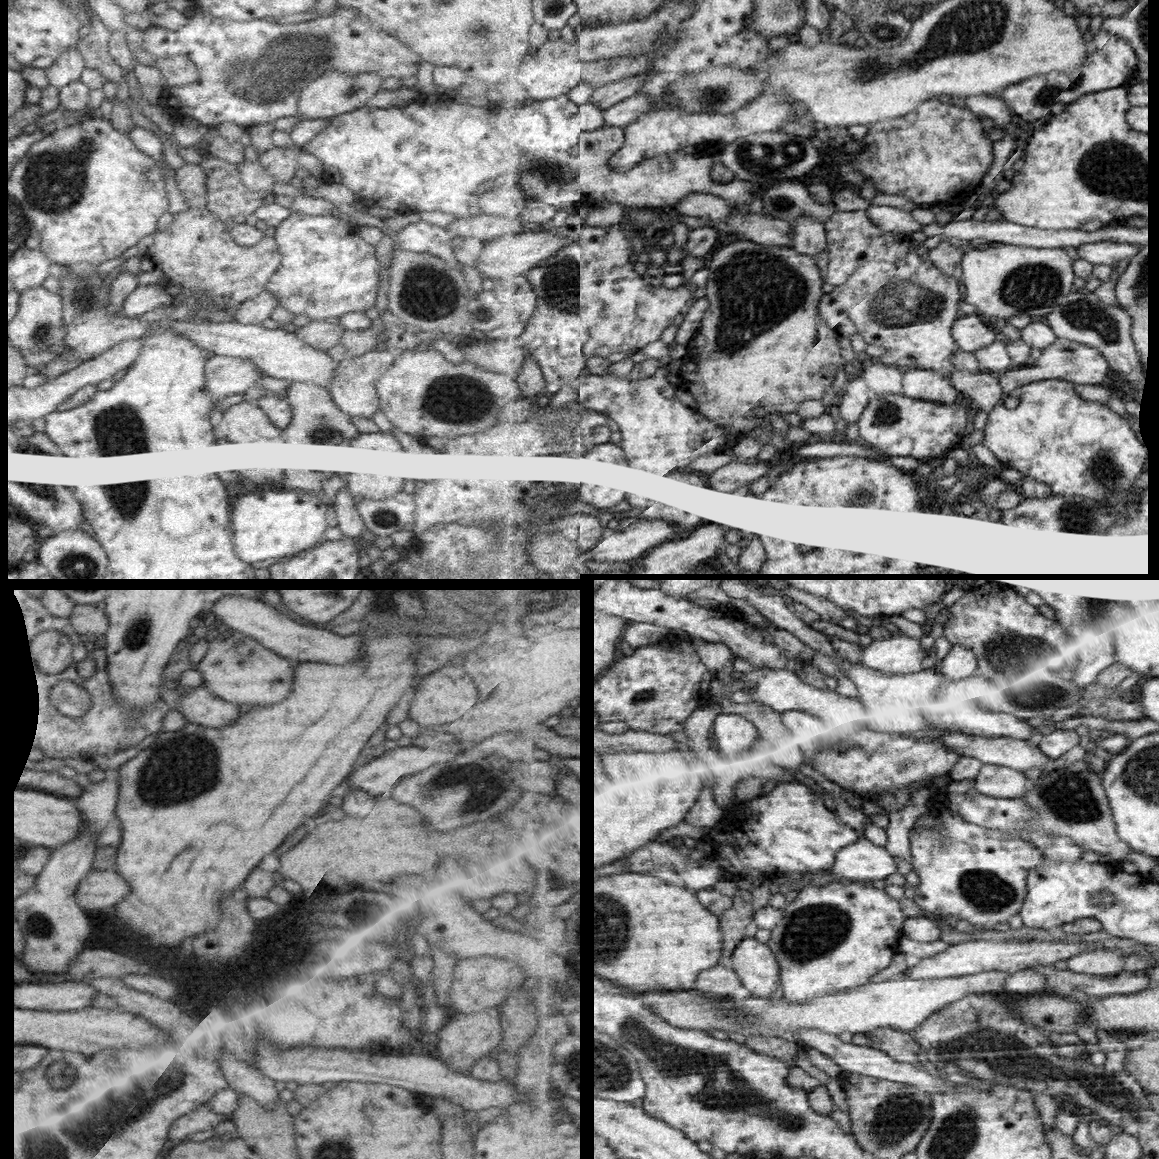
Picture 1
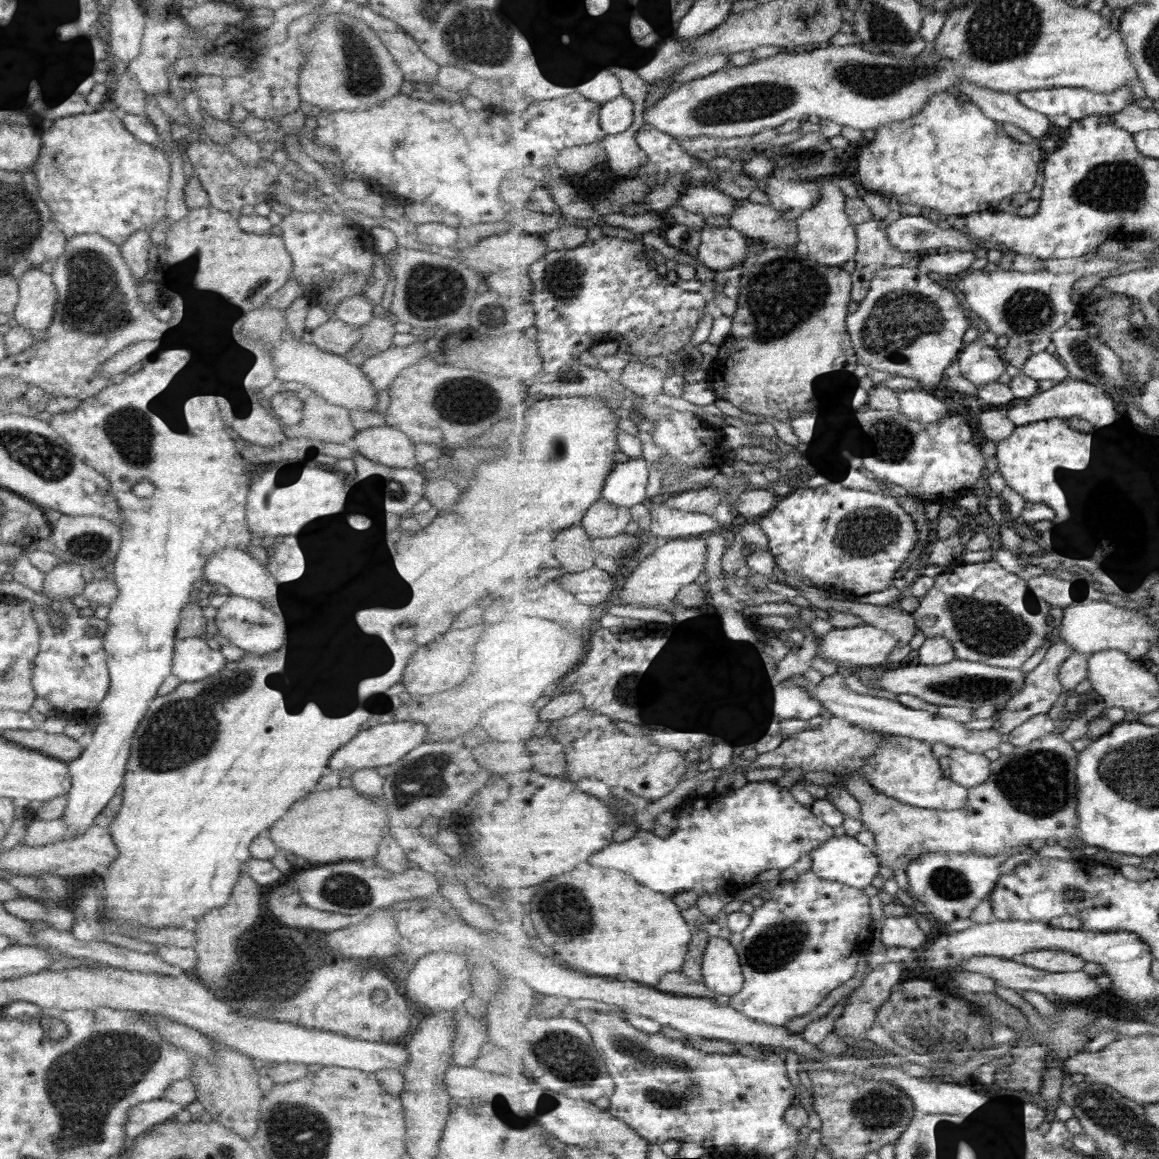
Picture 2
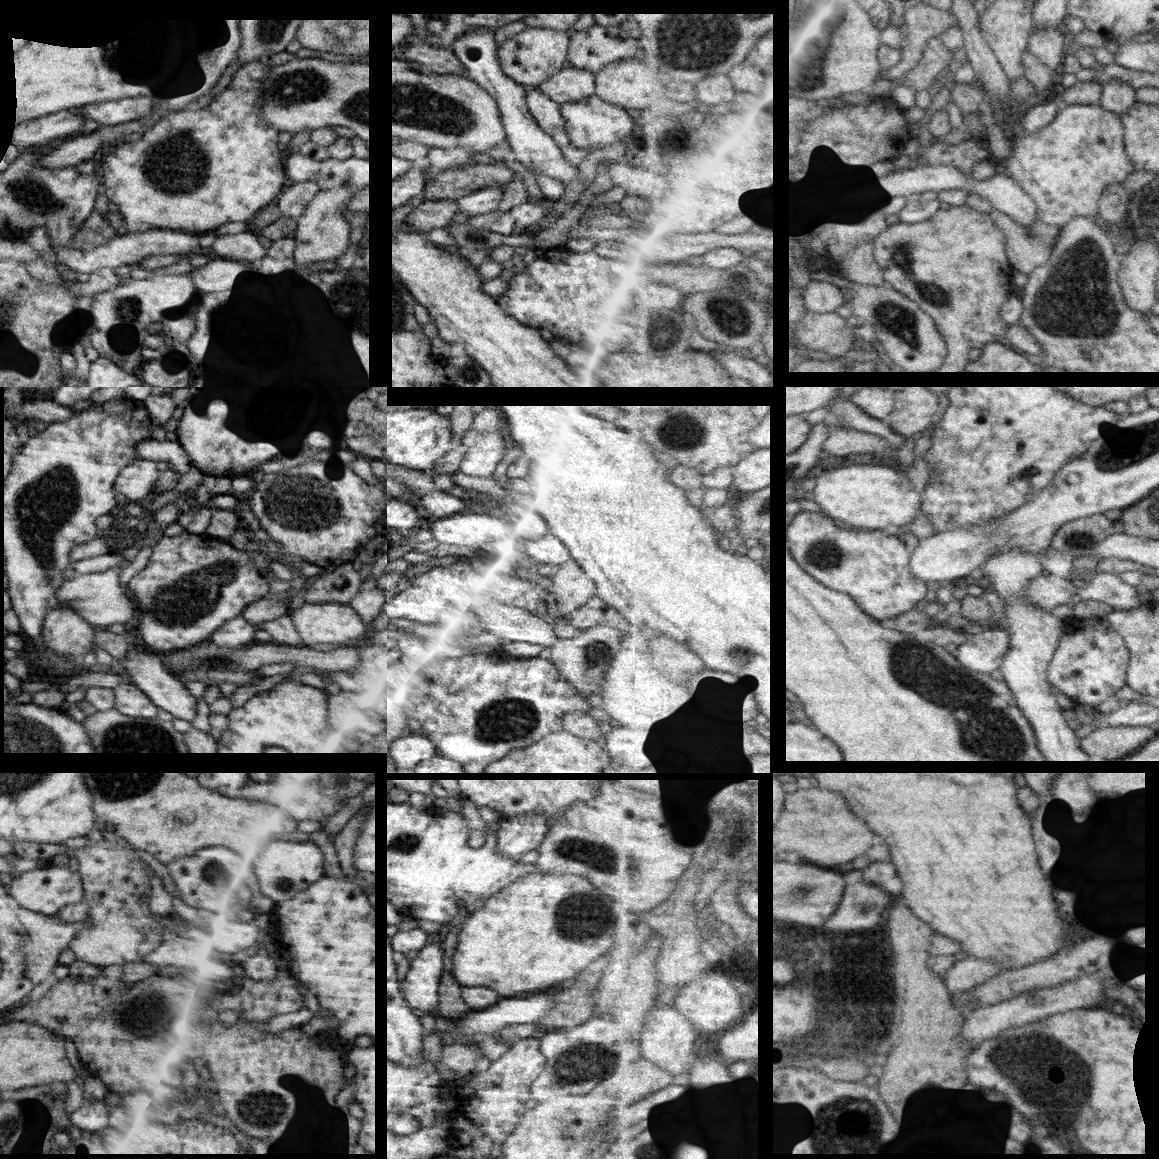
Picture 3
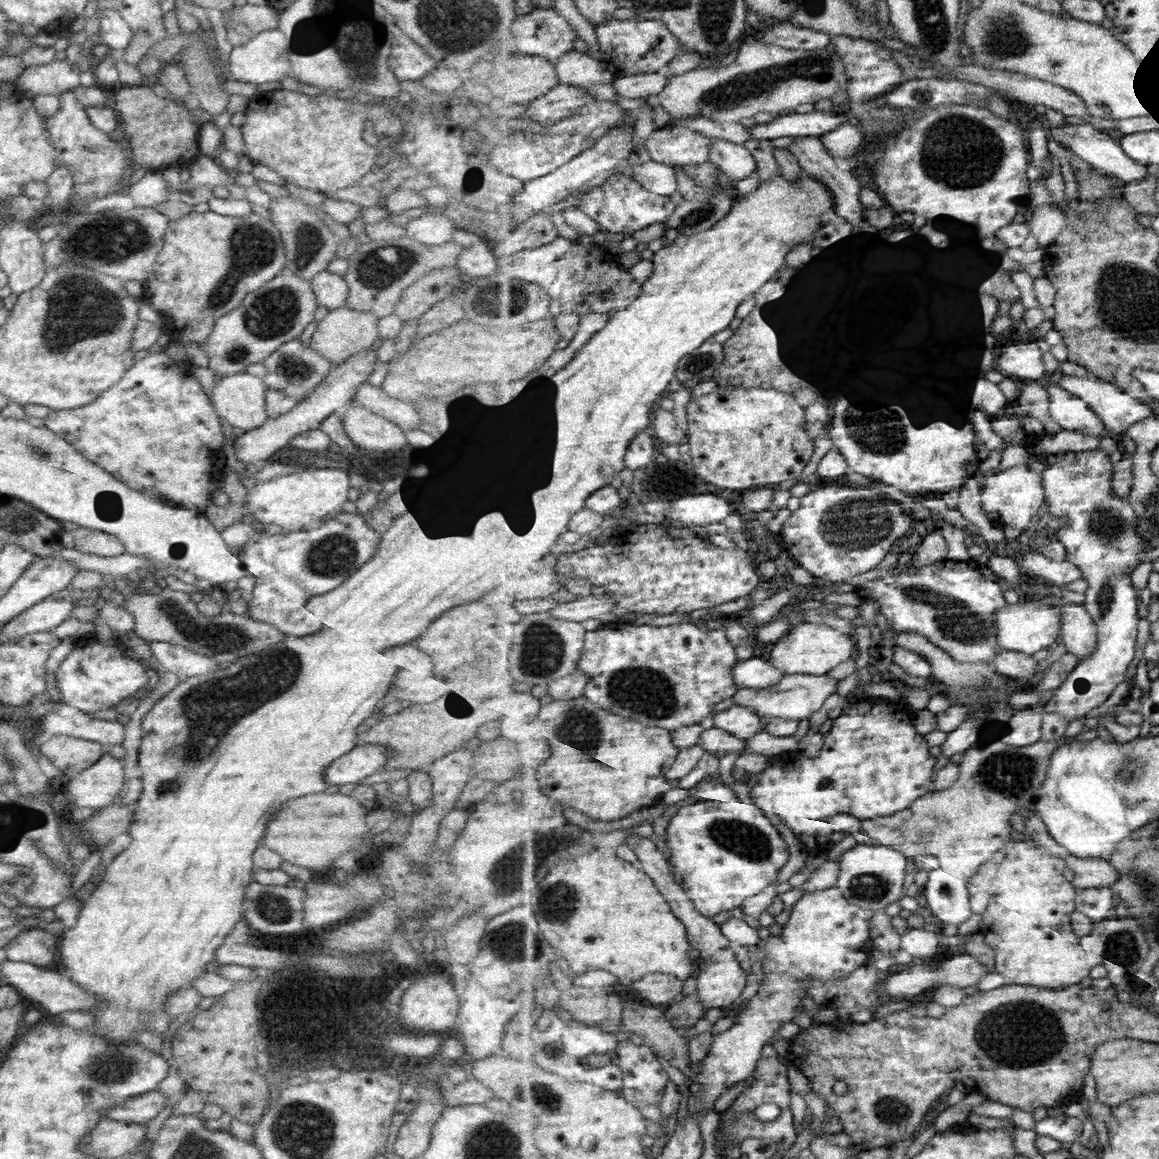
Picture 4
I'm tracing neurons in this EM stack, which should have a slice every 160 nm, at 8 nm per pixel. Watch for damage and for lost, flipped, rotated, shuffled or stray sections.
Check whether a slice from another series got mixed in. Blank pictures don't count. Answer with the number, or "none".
none

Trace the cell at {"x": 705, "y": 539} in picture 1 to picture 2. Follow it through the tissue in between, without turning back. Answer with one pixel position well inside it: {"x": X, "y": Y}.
{"x": 656, "y": 581}

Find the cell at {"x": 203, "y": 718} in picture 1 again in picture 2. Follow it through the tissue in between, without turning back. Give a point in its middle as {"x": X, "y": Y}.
{"x": 193, "y": 661}

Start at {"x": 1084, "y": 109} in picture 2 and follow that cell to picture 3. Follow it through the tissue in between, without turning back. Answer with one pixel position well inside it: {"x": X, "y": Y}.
{"x": 126, "y": 110}

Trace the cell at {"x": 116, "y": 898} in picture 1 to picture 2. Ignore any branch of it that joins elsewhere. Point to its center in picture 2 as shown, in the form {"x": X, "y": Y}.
{"x": 91, "y": 853}

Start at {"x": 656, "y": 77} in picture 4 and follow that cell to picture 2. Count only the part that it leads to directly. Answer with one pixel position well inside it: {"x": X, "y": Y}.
{"x": 616, "y": 117}

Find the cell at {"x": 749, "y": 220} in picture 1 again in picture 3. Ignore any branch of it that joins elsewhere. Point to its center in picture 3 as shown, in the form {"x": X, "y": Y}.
{"x": 436, "y": 215}

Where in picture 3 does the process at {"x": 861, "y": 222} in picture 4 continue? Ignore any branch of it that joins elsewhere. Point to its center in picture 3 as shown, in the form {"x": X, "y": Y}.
{"x": 290, "y": 204}

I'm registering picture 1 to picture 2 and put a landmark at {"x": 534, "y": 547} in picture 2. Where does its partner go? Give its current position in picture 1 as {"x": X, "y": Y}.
{"x": 525, "y": 569}

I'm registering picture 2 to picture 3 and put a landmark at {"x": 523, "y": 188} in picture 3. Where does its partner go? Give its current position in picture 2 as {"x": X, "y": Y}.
{"x": 645, "y": 181}

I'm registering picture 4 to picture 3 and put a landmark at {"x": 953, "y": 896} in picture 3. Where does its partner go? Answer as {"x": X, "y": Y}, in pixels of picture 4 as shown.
{"x": 198, "y": 899}

